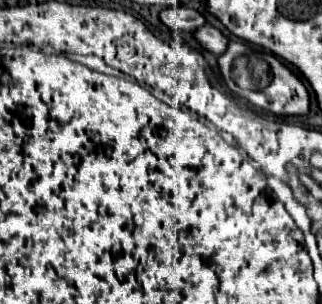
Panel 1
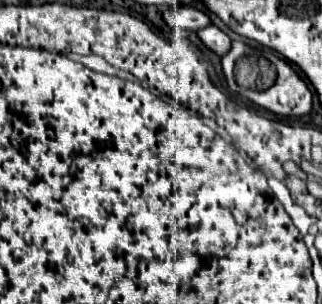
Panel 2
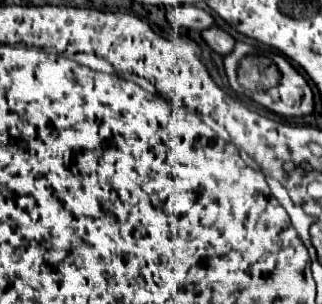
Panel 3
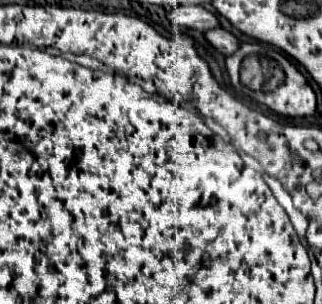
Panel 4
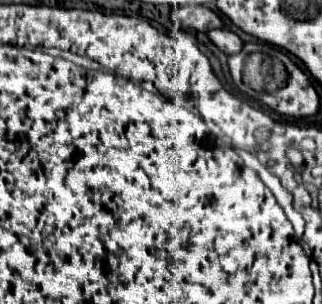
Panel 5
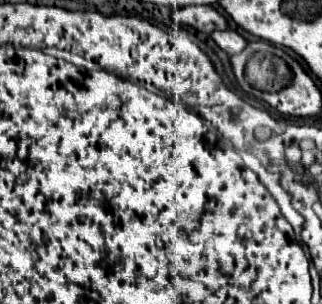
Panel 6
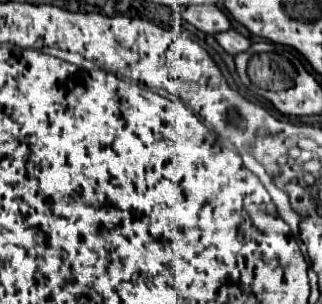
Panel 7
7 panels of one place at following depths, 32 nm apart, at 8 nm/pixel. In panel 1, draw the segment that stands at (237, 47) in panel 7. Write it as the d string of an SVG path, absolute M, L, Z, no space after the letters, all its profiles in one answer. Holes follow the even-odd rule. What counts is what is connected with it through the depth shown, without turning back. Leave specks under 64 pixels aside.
M202 26L202 28L198 28L196 32L194 32L194 38L198 40L198 44L202 46L202 48L206 48L208 52L212 52L212 54L216 54L216 56L220 56L224 50L226 50L226 44L228 44L228 38L218 30L218 28L214 28L214 26Z

